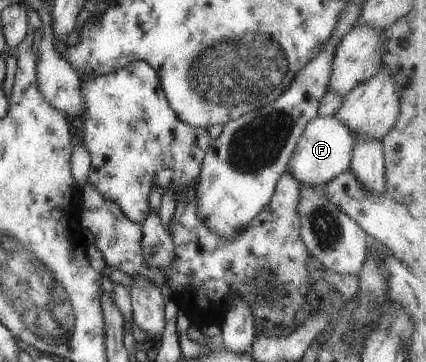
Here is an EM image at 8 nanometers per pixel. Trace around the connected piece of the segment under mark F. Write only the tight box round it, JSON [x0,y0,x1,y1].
[287,115,354,185]

